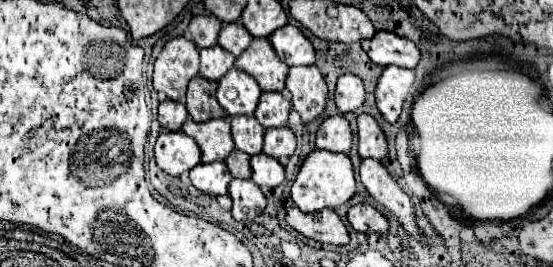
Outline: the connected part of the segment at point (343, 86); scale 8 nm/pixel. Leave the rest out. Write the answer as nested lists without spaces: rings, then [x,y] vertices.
[[[341,75],[335,89],[335,103],[341,113],[357,111],[365,101],[365,87],[357,75]]]

